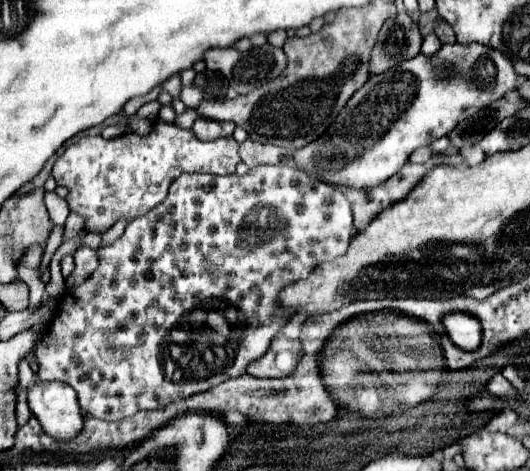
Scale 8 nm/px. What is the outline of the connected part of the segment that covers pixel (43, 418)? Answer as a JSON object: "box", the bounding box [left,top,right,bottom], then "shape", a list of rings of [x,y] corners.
{"box":[28,382,82,440],"shape":[[[36,382],[28,388],[28,406],[44,432],[58,440],[70,440],[82,428],[76,392],[64,382]]]}

